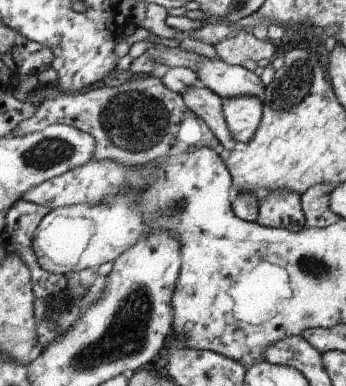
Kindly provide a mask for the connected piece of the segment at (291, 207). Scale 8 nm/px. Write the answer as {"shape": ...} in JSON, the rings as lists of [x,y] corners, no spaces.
{"shape":[[[288,190],[264,193],[261,198],[257,222],[262,226],[290,231],[306,228],[300,206],[300,195]]]}

